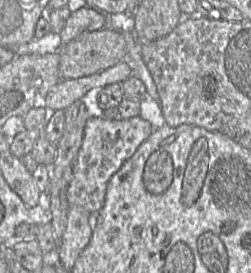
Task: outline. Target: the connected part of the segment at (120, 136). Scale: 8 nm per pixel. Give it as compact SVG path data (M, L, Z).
M99 115L90 116L85 124L81 147L78 151L71 180L67 189L68 206L78 205L91 215L104 205L107 184L123 163L152 134L151 124L135 116L129 119L108 120Z

